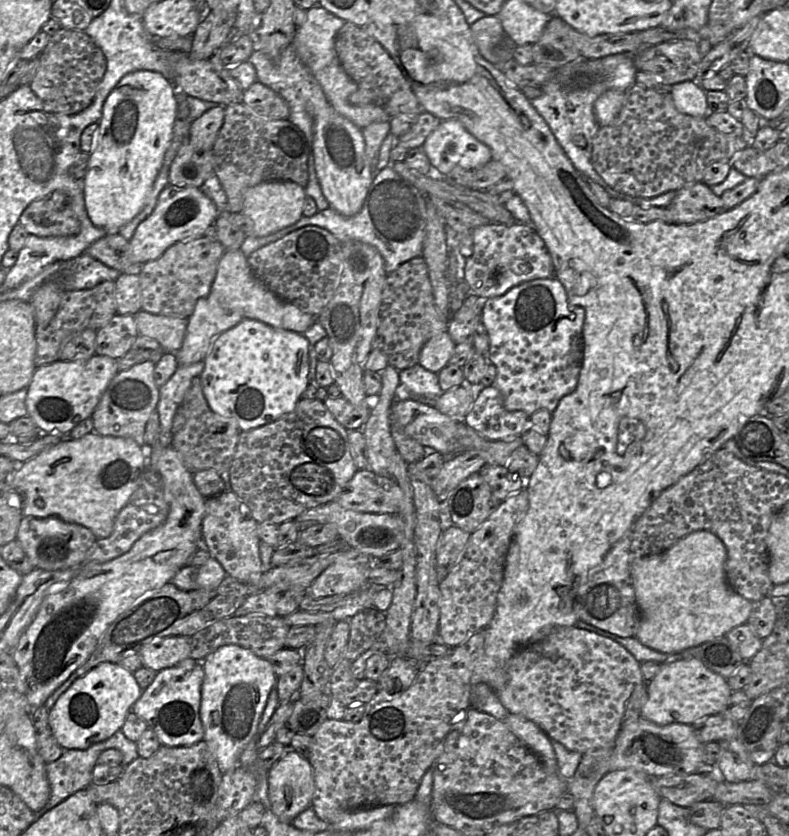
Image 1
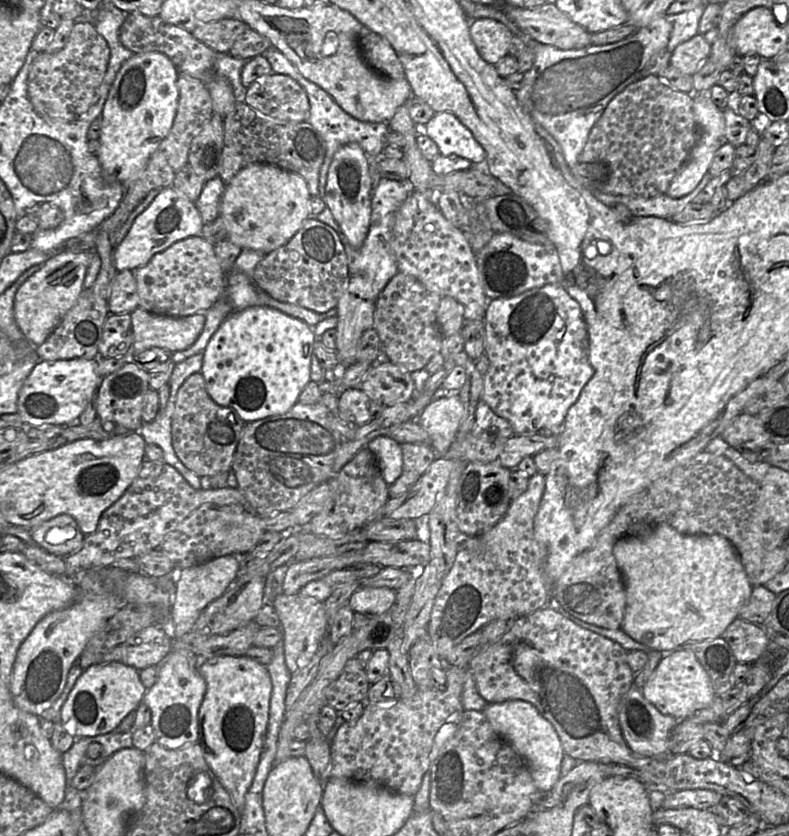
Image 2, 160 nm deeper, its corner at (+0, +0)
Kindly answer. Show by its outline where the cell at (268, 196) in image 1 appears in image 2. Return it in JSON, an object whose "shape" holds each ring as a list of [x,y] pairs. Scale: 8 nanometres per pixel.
{"shape":[[[253,163],[226,185],[219,217],[232,243],[268,254],[287,244],[310,217],[310,198],[307,183],[300,175],[270,164]]]}

